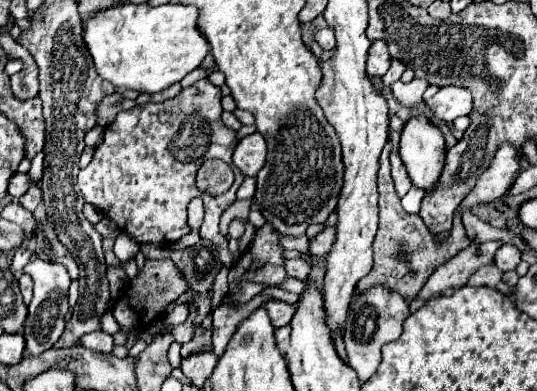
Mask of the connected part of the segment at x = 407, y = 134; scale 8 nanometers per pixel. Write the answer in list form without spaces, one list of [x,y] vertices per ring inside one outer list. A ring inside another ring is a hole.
[[[424,116],[410,118],[402,130],[402,140],[400,140],[400,158],[404,156],[404,166],[408,170],[408,176],[412,180],[412,186],[422,188],[424,192],[432,192],[438,186],[438,178],[444,170],[444,160],[446,160],[446,146],[444,146],[444,136],[442,132],[432,126]]]

